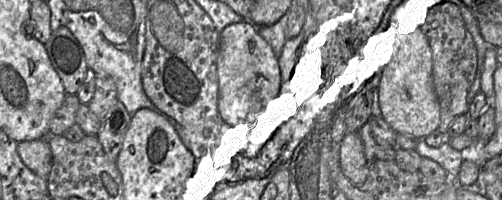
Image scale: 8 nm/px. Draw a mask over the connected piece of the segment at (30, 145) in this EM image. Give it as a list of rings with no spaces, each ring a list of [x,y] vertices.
[[[44,140],[19,142],[17,151],[28,169],[48,181],[53,170],[52,151],[48,142]]]

